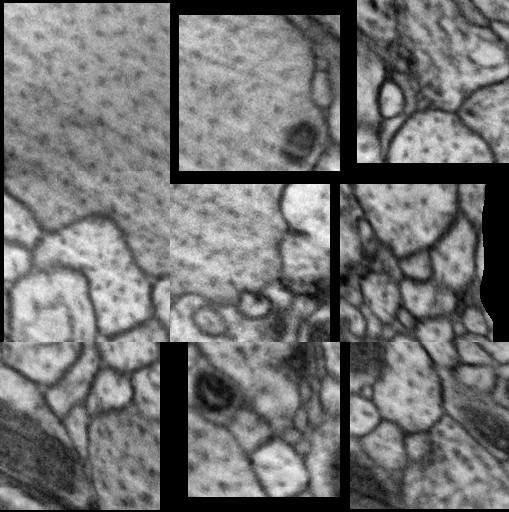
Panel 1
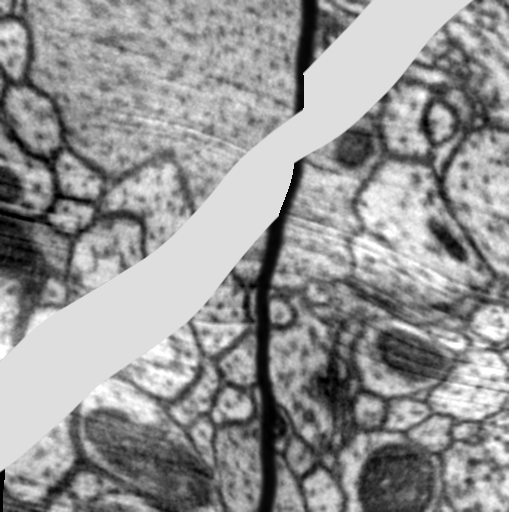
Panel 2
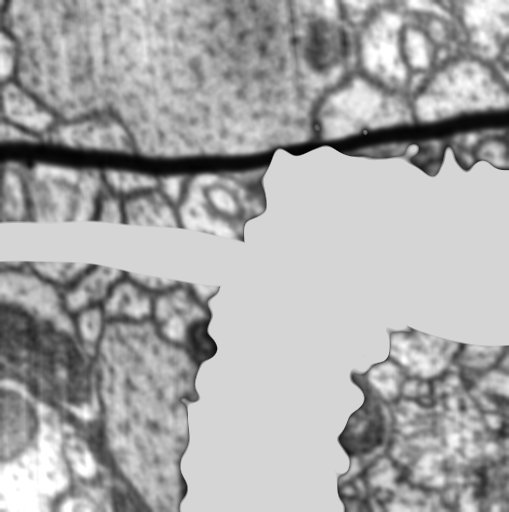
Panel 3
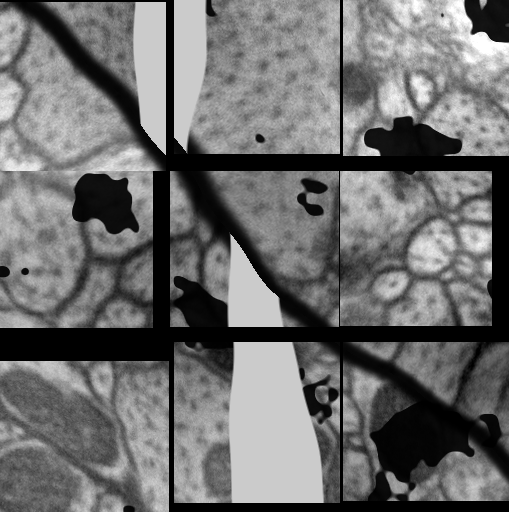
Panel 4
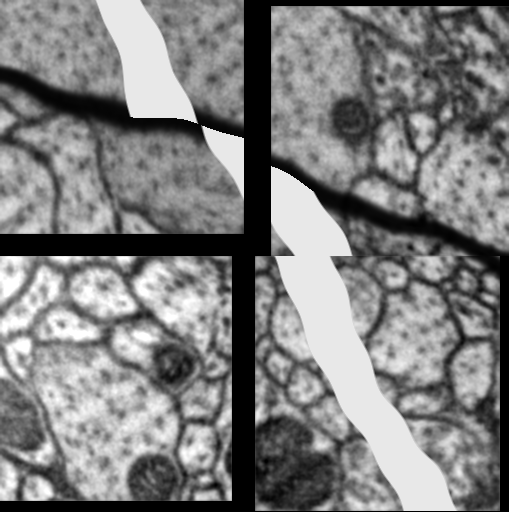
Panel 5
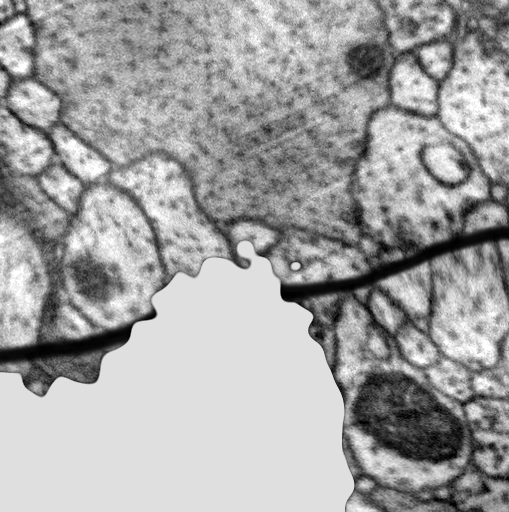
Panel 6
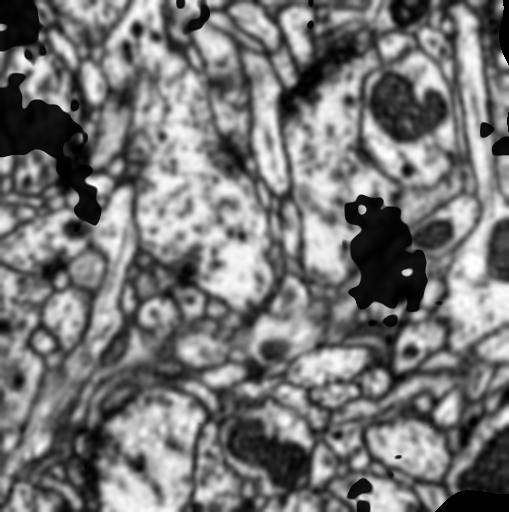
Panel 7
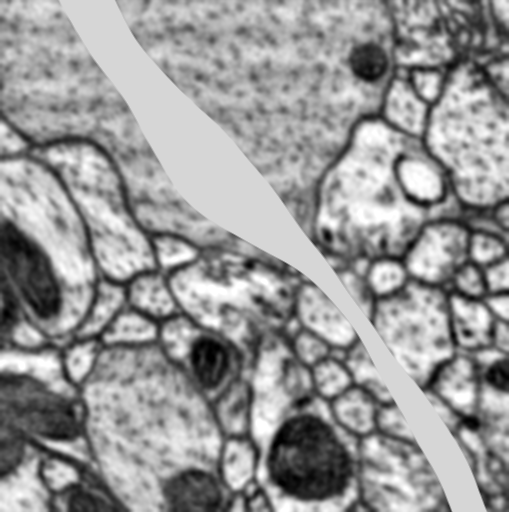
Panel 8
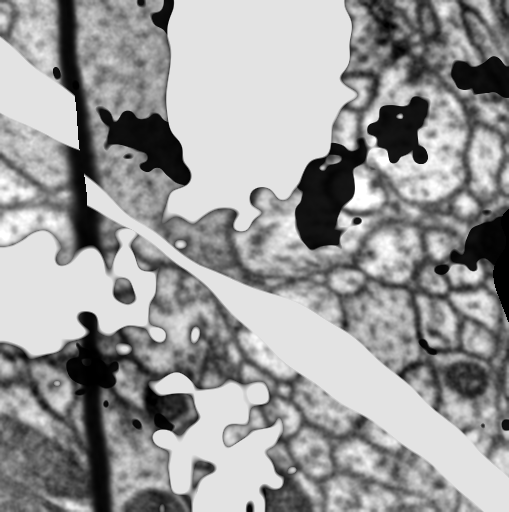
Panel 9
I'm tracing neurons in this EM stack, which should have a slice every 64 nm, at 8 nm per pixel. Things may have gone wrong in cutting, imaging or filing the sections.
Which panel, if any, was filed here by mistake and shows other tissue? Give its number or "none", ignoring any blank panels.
7

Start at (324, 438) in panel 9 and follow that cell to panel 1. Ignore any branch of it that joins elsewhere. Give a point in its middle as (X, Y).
(386, 446)

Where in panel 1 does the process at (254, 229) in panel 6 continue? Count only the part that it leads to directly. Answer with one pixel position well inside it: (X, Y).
(168, 292)

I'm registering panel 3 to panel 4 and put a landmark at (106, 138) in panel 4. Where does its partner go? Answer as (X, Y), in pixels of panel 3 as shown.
(98, 104)

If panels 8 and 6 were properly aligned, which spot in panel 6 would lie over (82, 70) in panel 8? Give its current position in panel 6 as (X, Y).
(146, 70)

